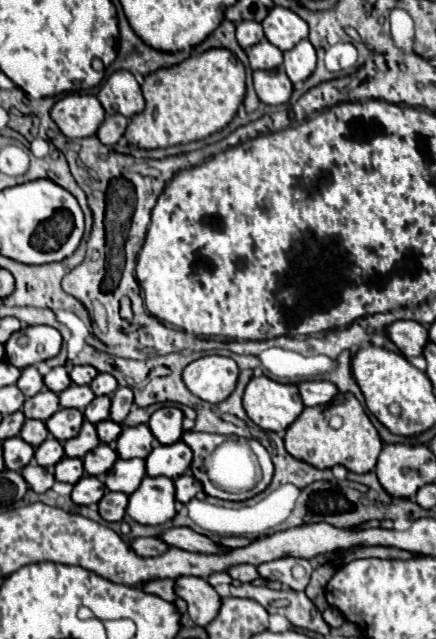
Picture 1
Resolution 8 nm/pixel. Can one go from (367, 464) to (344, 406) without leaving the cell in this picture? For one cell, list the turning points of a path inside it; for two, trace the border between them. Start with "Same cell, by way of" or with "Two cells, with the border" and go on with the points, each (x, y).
Same cell, by way of (359, 433)

